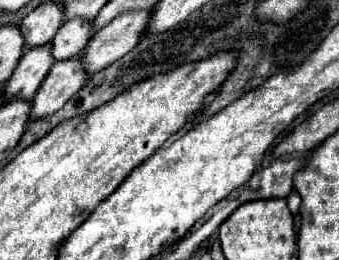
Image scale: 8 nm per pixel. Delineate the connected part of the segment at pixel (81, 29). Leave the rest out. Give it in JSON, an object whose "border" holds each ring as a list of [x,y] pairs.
{"border":[[[65,21],[51,41],[51,55],[55,61],[65,61],[77,57],[85,49],[91,37],[89,21]]]}

